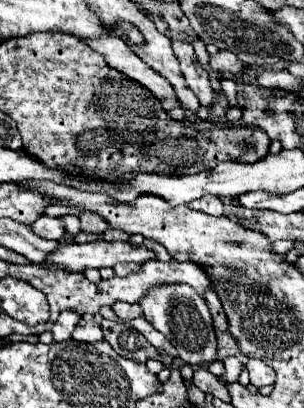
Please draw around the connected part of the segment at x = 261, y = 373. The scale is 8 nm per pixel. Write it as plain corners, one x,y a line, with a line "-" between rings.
250,358
248,360
248,372
250,372
250,384
260,388
260,386
266,386
266,384
272,384
274,382
274,370
262,362
262,360
254,360

